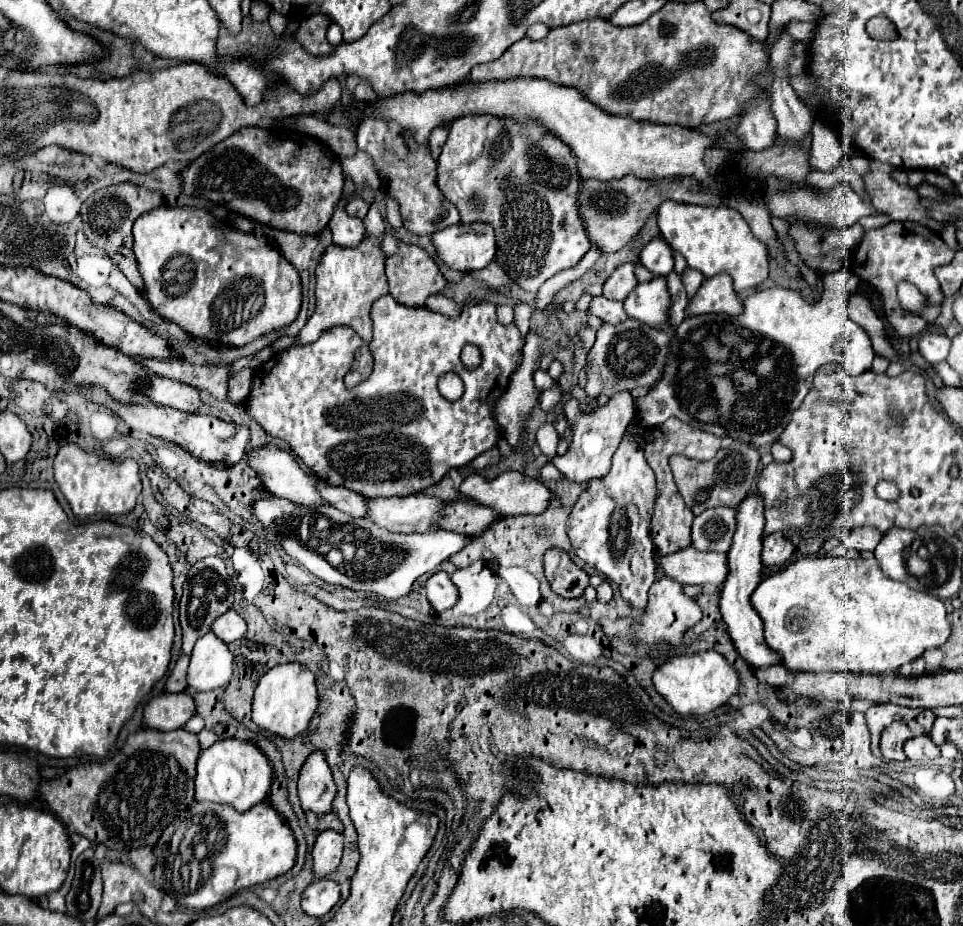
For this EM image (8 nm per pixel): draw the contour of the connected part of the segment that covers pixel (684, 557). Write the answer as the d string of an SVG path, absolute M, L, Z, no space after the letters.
M692 546L670 556L658 556L656 566L680 584L702 584L710 588L720 588L728 574L724 552L698 552Z

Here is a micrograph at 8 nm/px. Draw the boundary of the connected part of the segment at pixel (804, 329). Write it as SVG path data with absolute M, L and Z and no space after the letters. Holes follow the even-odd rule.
M840 270L827 274L823 278L824 296L820 302L808 304L798 292L788 288L766 288L748 298L744 298L744 310L740 316L732 318L726 314L702 314L688 316L676 328L674 340L670 340L670 356L666 358L666 368L662 372L662 380L648 390L646 396L634 400L638 422L644 428L652 428L664 424L668 418L678 418L698 430L710 432L714 436L732 436L736 440L754 444L756 448L764 444L772 444L780 438L786 428L792 412L802 404L804 396L812 388L814 372L822 364L838 362L852 376L858 376L870 370L874 360L874 350L868 334L850 320L847 312L846 292L850 288L858 288L858 276L852 272ZM842 332L852 334L844 352L834 352L834 342ZM778 374L778 384L766 384L766 380ZM736 384L738 384L738 402L734 404L734 412L728 416L728 400L736 400Z

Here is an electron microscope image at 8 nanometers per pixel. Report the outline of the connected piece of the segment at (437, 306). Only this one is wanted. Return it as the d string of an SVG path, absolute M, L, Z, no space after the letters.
M442 294L429 296L425 306L432 311L448 314L452 318L458 317L461 313L461 305L443 296Z

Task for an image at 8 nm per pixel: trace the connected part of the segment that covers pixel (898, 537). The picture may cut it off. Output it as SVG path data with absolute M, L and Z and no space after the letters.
M890 528L890 532L882 534L882 540L876 546L874 556L888 578L912 582L912 574L908 572L906 564L906 548L918 536L920 536L918 530L908 530L908 528Z

